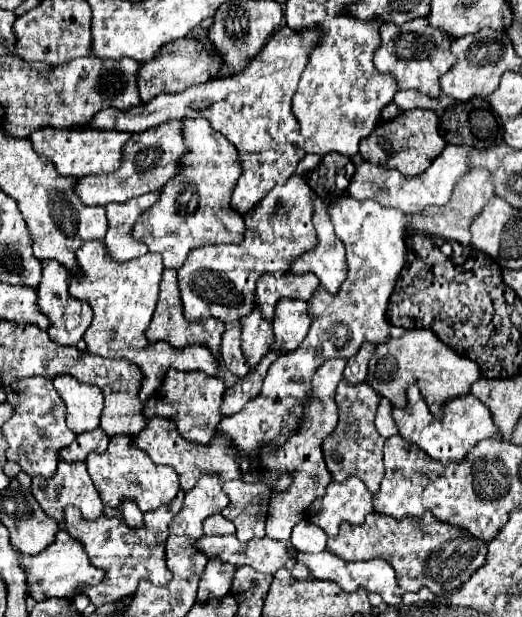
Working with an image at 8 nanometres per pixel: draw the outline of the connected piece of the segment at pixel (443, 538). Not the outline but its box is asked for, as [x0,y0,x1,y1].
[327,511,487,593]

